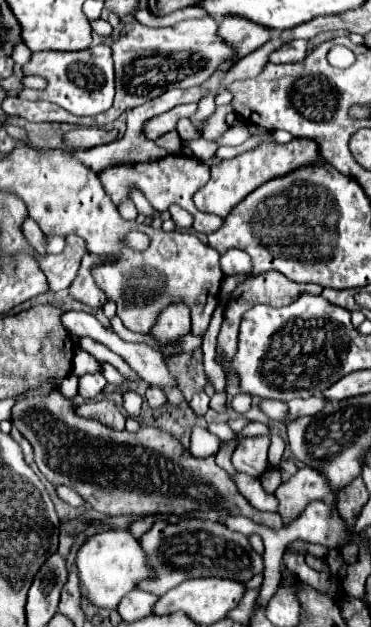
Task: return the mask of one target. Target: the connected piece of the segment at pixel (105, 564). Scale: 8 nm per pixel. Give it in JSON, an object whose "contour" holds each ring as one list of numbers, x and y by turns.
{"contour":[[105,530,89,536,77,550,75,566,83,596,97,608,115,608,125,594,153,574,151,566,145,562,139,540,133,538,129,530]]}

